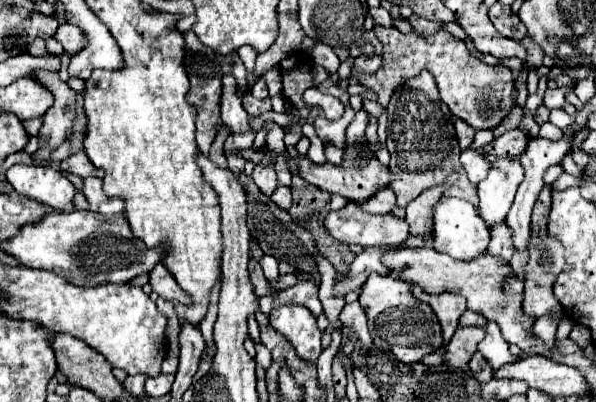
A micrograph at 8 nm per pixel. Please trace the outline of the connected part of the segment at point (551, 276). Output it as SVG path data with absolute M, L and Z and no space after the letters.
M531 235L527 249L525 251L515 251L511 257L511 267L515 271L515 275L523 277L525 281L525 299L523 299L523 307L529 315L533 317L541 317L545 313L549 313L555 305L559 305L559 301L553 295L553 283L557 279L557 275L565 269L565 257L563 257L563 245L561 241L545 235L545 237L537 237Z

